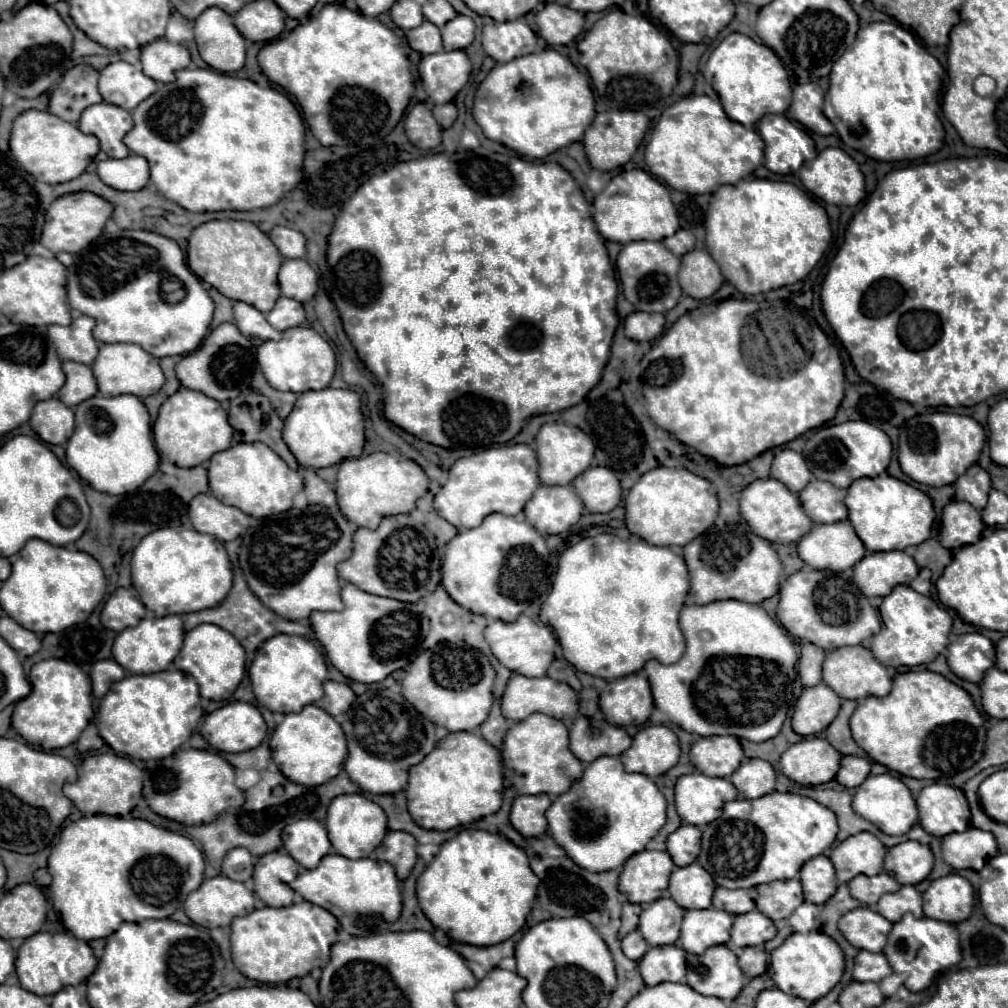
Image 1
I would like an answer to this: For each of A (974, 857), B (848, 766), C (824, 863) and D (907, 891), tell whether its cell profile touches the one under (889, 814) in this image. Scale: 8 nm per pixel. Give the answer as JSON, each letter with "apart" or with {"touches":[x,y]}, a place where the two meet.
{"A":"apart","B":{"touches":[862,782]},"C":"apart","D":"apart"}

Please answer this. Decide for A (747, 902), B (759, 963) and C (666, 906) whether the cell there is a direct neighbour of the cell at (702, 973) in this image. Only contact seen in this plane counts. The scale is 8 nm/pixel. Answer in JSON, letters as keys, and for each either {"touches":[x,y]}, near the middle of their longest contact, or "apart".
{"A":"apart","B":{"touches":[741,969]},"C":"apart"}

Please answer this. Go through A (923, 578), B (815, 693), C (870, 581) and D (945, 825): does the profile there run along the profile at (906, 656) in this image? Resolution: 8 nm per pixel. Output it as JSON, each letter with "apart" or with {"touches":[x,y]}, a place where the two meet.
{"A":{"touches":[919,592]},"B":"apart","C":{"touches":[894,588]},"D":"apart"}

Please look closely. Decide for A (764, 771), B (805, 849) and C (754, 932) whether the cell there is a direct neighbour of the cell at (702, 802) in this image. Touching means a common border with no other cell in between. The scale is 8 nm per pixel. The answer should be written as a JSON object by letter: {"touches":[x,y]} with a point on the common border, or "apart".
{"A":{"touches":[734,786]},"B":{"touches":[721,813]},"C":"apart"}

